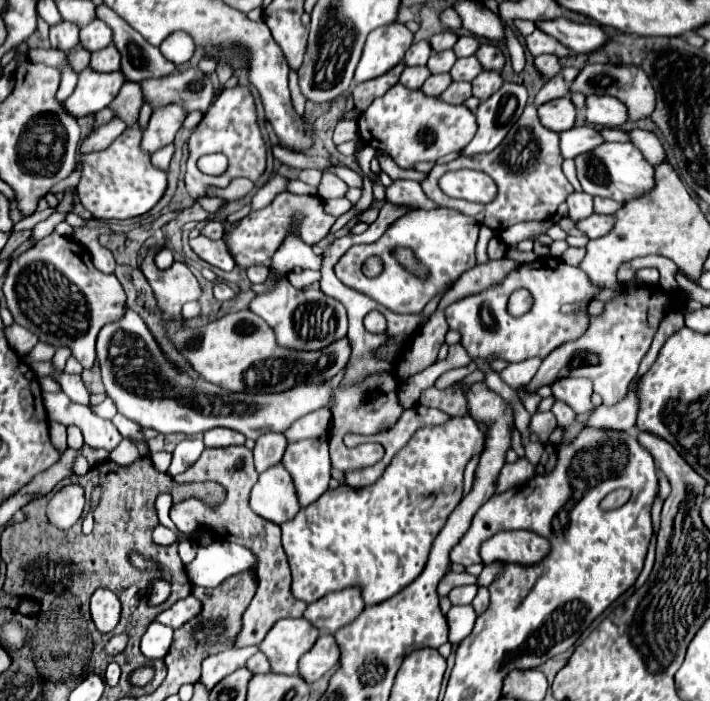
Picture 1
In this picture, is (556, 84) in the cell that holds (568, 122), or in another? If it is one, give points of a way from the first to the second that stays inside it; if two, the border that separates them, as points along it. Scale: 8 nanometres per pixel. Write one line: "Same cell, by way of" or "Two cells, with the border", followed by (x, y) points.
Two cells, with the border (537, 107), (542, 106), (542, 104), (546, 104), (546, 102), (549, 102), (550, 100), (557, 100), (558, 98), (569, 96)

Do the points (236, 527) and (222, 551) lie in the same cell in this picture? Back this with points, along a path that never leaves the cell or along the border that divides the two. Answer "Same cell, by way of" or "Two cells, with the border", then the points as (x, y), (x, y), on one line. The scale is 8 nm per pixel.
Two cells, with the border (214, 538), (223, 541), (227, 540), (228, 542), (240, 544), (240, 546), (245, 546), (247, 549), (250, 549), (257, 556), (258, 564), (255, 572)

